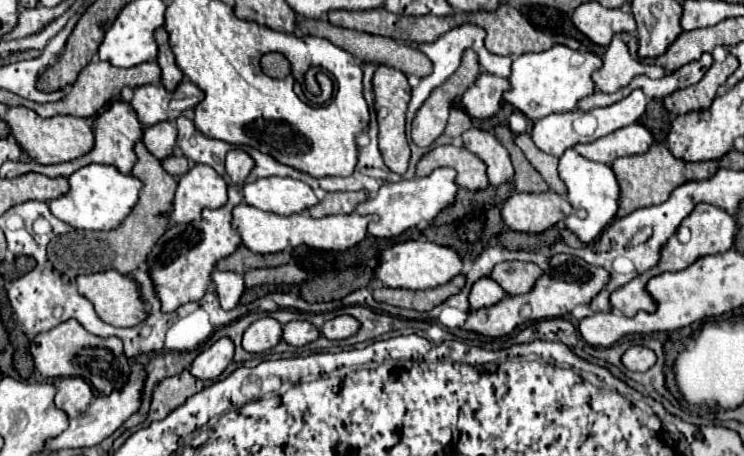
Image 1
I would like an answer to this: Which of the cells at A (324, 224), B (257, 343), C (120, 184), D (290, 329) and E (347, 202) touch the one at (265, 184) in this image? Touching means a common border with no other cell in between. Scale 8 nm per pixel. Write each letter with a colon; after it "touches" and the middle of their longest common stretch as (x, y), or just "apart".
A: touches (272, 211)
B: apart
C: apart
D: apart
E: touches (312, 205)

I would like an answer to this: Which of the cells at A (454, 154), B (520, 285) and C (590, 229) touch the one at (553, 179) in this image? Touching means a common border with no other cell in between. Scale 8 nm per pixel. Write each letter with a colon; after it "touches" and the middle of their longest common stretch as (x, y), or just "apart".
A: apart
B: apart
C: touches (561, 178)

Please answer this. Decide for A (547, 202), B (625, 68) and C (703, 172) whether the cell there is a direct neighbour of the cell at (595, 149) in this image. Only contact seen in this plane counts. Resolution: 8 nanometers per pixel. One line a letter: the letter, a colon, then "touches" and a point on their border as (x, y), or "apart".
A: apart
B: apart
C: touches (632, 155)

